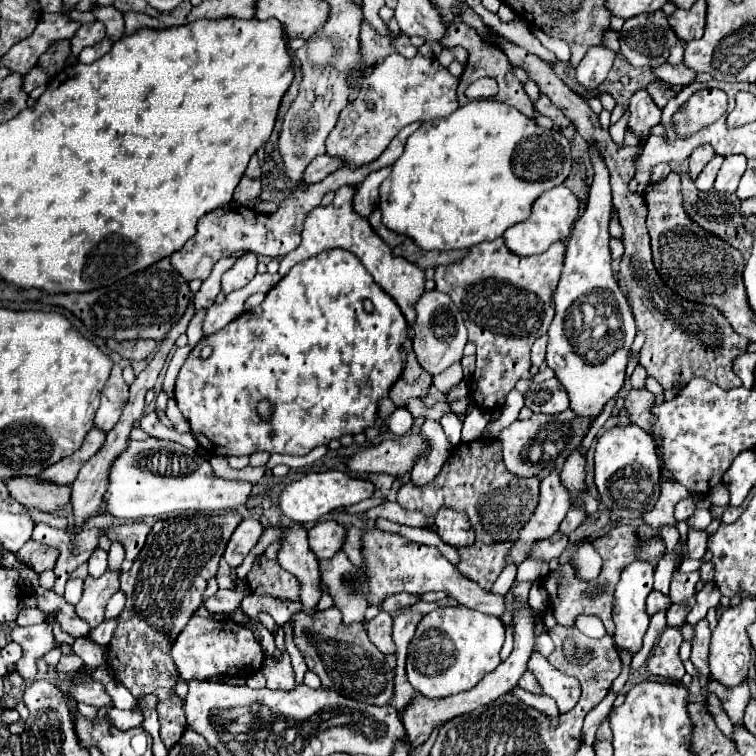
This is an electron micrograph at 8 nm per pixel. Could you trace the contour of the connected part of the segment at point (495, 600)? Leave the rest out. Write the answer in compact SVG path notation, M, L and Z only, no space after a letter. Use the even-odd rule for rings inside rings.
M368 526L362 534L362 554L364 554L364 574L370 584L370 590L366 594L366 600L370 606L378 606L378 604L382 604L384 598L394 596L398 592L424 594L424 592L432 592L432 590L444 590L466 608L486 612L492 616L500 616L504 612L504 598L476 588L476 584L472 580L466 580L458 572L458 568L454 568L432 546L420 546L412 540L406 540L400 534L384 532L376 526Z

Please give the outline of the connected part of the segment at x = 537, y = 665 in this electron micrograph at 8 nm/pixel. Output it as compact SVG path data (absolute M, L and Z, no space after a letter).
M536 652L528 660L528 668L534 672L544 694L556 700L558 710L562 714L576 706L576 702L580 698L580 686L578 686L576 678L558 672L542 654L536 654Z

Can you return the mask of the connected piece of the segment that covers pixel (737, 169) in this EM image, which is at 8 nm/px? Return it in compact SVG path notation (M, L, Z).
M726 156L724 158L724 164L718 172L718 178L716 178L716 184L714 184L714 190L718 192L736 192L738 188L738 180L742 178L742 174L746 172L746 158L744 156Z

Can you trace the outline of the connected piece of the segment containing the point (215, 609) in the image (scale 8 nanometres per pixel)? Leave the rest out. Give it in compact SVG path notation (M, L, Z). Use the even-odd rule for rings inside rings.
M236 580L236 590L218 590L212 598L204 600L210 614L230 614L242 602L242 580Z

